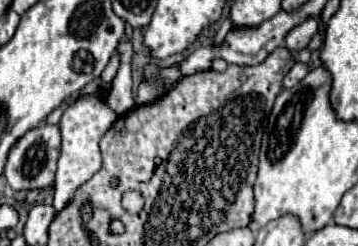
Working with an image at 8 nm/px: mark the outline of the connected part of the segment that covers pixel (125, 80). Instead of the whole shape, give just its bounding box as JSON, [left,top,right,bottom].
[108,41,136,115]

